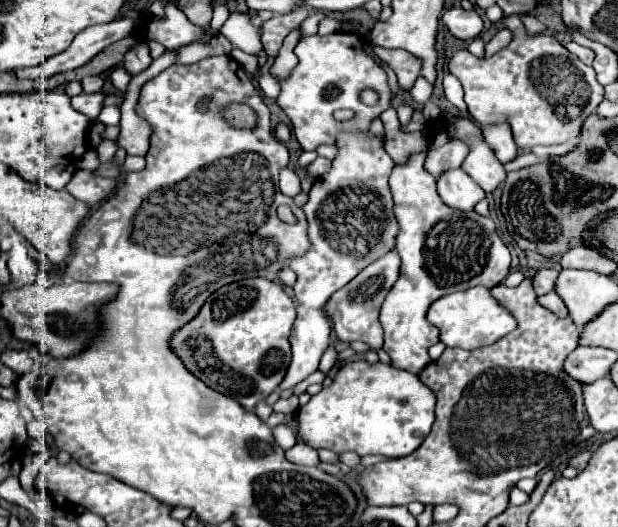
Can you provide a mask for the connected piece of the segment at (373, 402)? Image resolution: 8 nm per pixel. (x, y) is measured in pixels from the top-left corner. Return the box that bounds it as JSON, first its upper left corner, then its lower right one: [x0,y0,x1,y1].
[298,359,434,457]

